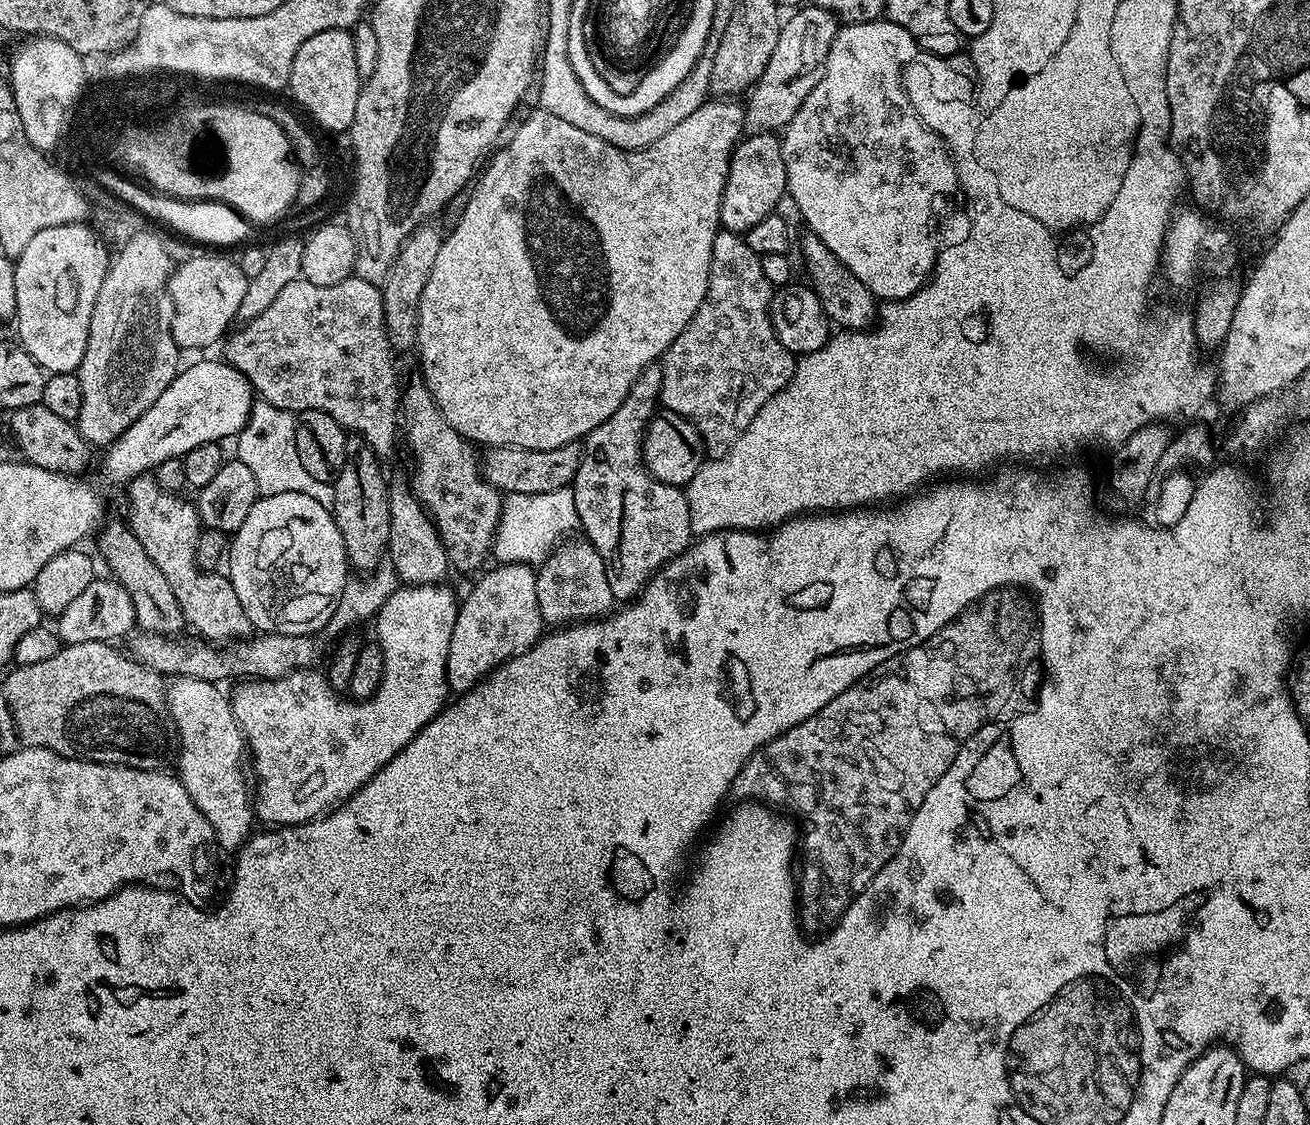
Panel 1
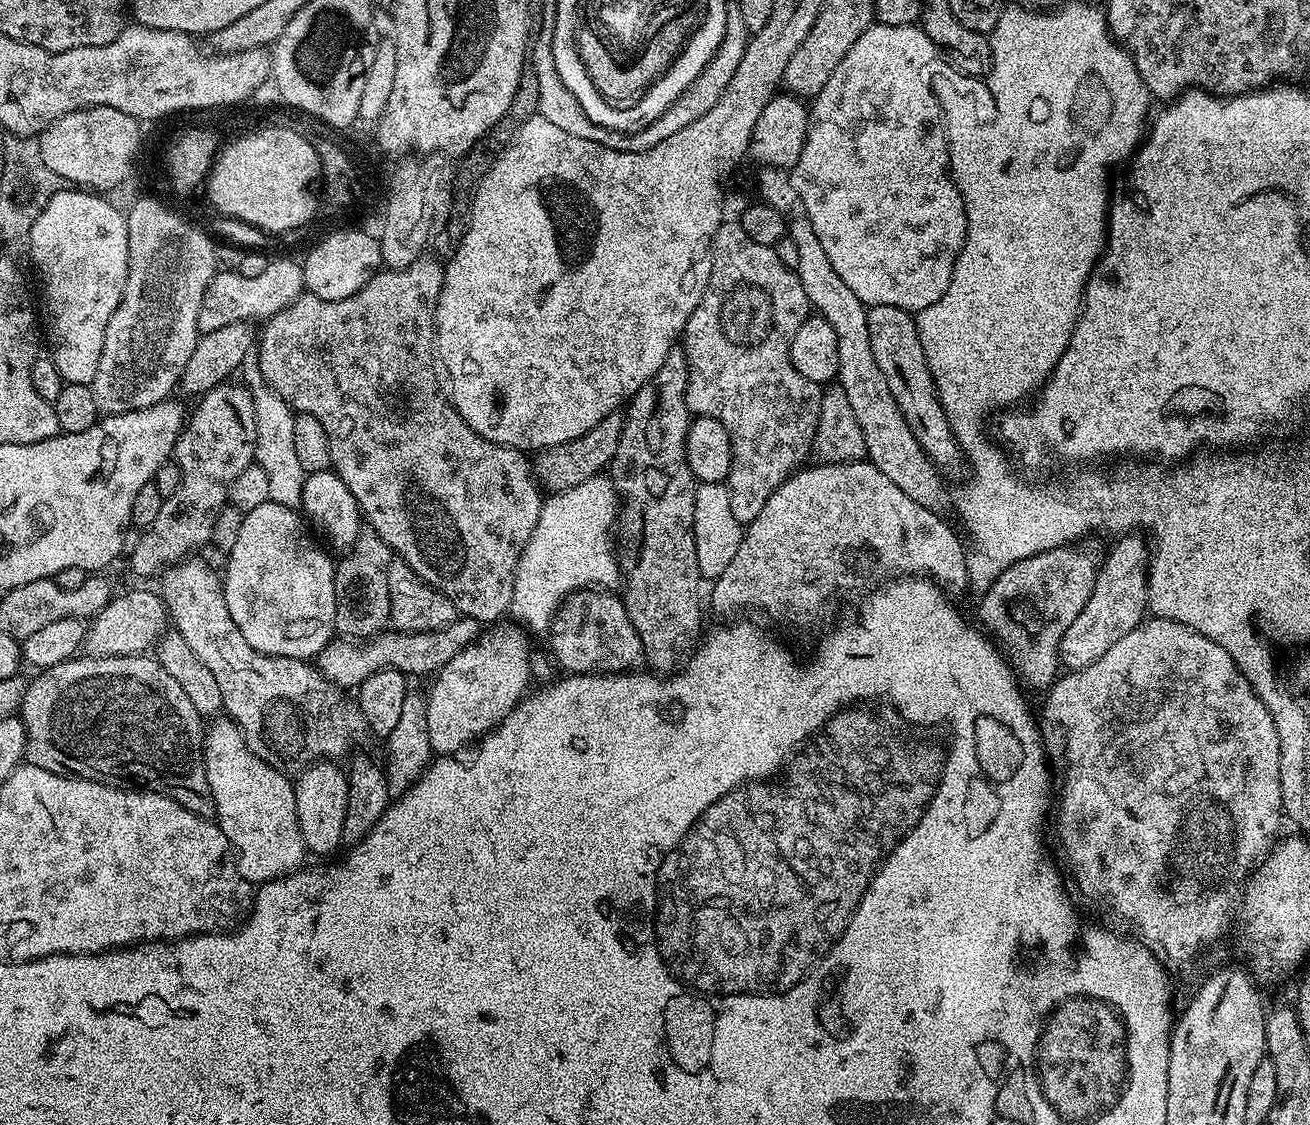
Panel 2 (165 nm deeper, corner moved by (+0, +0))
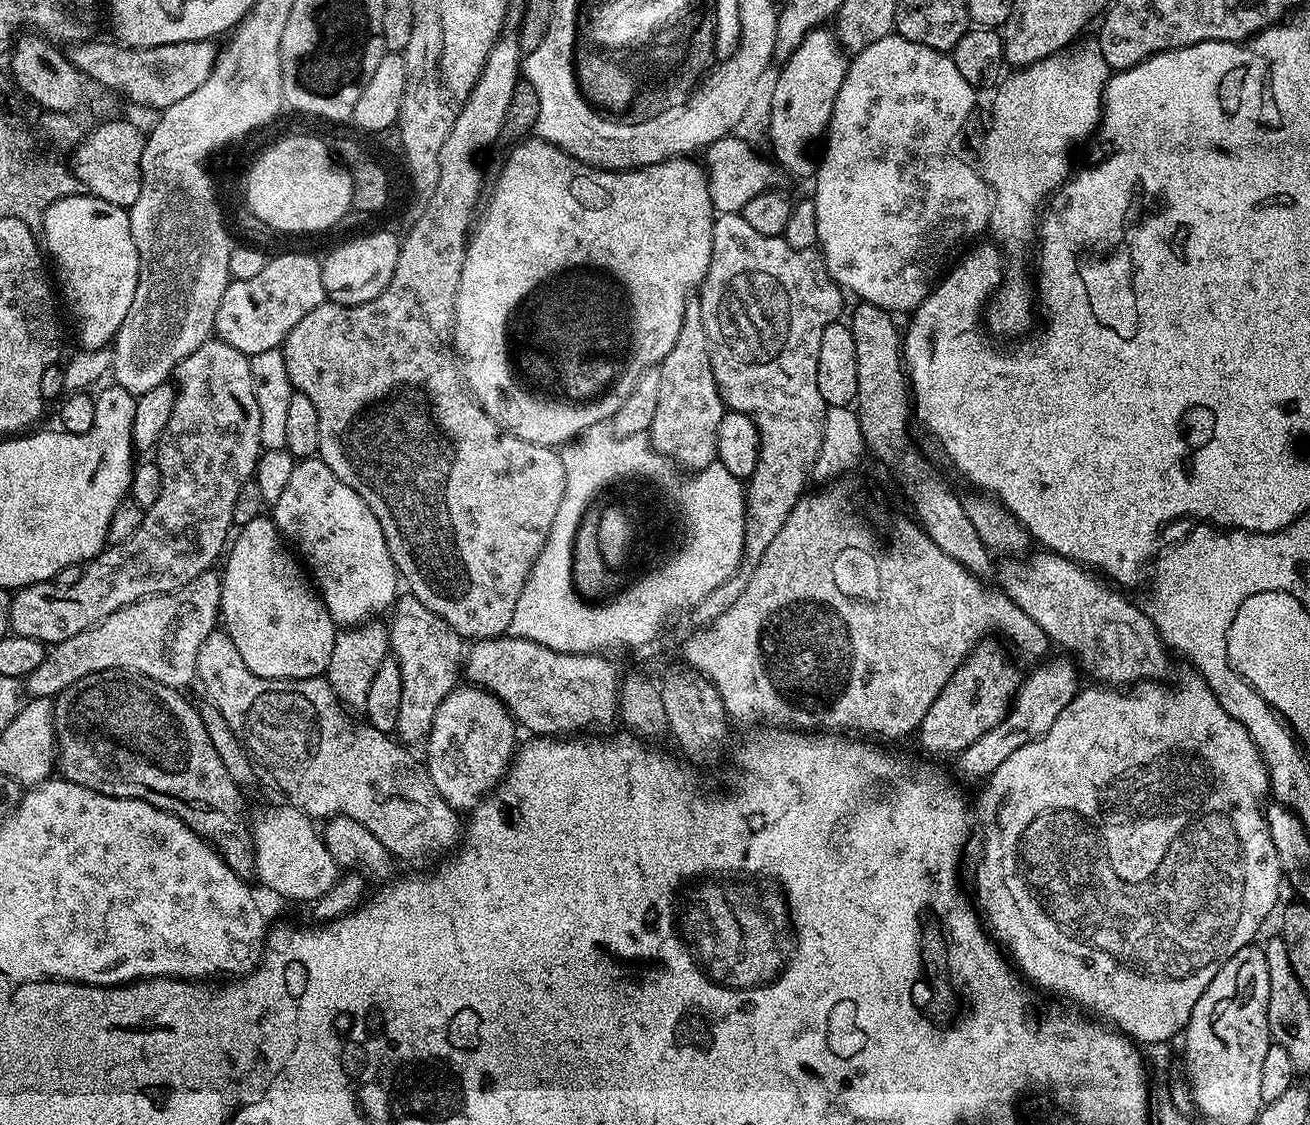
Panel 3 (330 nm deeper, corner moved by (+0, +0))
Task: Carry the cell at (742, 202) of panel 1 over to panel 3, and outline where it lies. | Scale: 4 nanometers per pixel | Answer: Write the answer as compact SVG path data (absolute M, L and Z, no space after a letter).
M821 26L802 38L794 54L783 61L776 85L772 88L772 105L768 108L768 136L772 139L775 163L792 176L811 177L818 164L812 160L812 147L827 133L828 123L848 73L849 57L836 39L835 31Z

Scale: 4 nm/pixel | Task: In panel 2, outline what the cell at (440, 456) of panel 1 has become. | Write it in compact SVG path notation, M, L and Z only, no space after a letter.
M425 254L415 260L408 268L381 270L350 298L327 300L311 294L301 294L290 306L278 310L263 325L264 333L258 336L258 351L260 353L260 369L262 378L292 407L293 413L309 412L322 422L326 430L326 438L330 438L330 458L332 468L337 476L346 482L350 494L354 494L360 506L360 515L367 525L376 531L384 542L392 547L393 553L399 559L405 560L416 574L432 588L436 588L446 598L454 602L460 616L474 618L482 626L499 621L504 611L513 607L514 574L518 566L518 558L534 532L538 522L538 514L542 503L542 489L532 474L529 457L519 448L507 448L501 444L490 442L479 436L470 425L458 414L451 399L440 393L438 372L438 357L436 355L436 307L444 281L445 265L439 264L432 254Z

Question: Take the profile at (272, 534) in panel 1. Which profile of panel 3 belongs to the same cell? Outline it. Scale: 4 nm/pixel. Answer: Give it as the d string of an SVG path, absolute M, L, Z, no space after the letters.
M264 514L235 533L220 577L222 628L238 646L242 662L256 676L271 680L324 676L330 666L338 625L330 618L297 557L284 547L275 523Z

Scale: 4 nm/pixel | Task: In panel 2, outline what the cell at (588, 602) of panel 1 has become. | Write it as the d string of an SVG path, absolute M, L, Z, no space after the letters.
M608 590L571 592L556 611L546 639L552 647L551 659L559 667L561 664L568 674L631 672L646 660L644 647L634 630L634 622L630 622L626 614L623 599L619 595L611 596Z

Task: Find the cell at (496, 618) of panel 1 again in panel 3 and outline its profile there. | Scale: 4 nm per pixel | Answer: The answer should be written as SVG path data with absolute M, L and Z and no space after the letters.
M479 686L453 688L426 737L428 773L450 807L471 810L503 781L518 748L516 732L512 713L491 692Z

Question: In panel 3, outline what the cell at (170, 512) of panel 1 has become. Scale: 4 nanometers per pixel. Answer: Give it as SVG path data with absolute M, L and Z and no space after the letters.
M223 630L210 633L202 644L196 675L199 683L204 683L204 692L208 695L205 697L219 710L222 718L226 718L230 730L248 751L255 767L265 768L272 775L273 782L284 791L283 799L299 812L313 818L354 818L399 861L402 859L412 864L424 864L429 860L430 852L446 854L459 845L462 822L460 824L456 818L457 809L450 807L442 794L438 794L438 786L434 786L427 767L421 761L419 764L408 753L411 751L391 735L380 732L367 722L355 724L324 676L301 680L271 680L256 676L250 666L242 662L238 646L234 646Z

